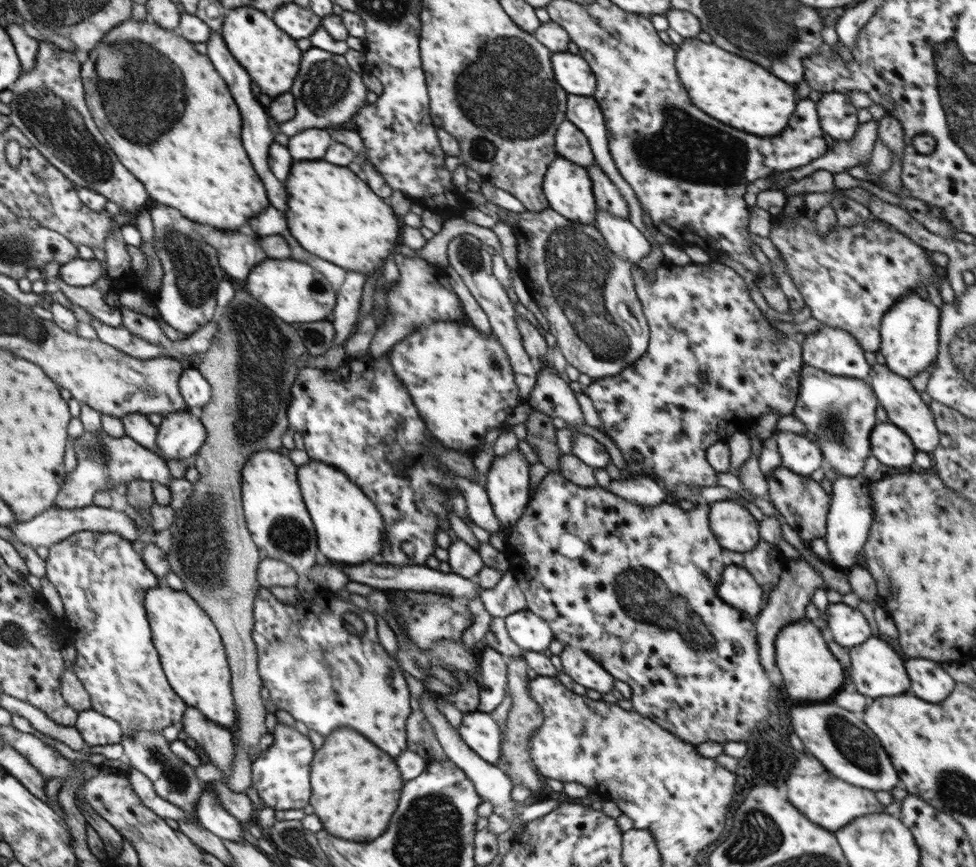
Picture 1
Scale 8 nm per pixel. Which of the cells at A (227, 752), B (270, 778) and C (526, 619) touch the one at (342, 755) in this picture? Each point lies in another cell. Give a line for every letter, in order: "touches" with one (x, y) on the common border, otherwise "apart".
A: apart
B: touches (309, 777)
C: apart

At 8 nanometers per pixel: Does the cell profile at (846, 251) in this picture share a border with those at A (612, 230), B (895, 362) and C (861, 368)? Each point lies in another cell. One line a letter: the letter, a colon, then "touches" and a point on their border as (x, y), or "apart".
A: apart
B: touches (885, 313)
C: touches (845, 332)

